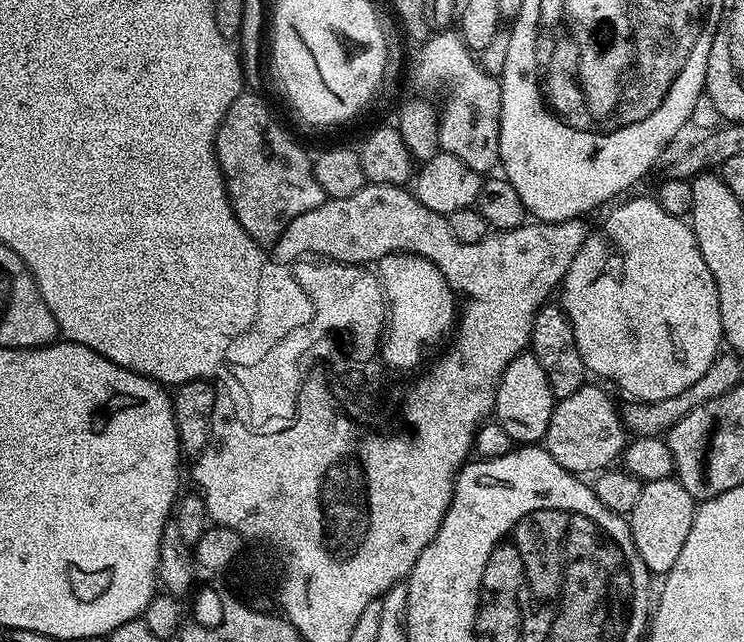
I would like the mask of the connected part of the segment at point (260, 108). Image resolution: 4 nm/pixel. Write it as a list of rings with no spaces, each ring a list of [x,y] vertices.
[[[242,94],[230,106],[216,135],[216,160],[220,163],[224,185],[228,188],[232,213],[238,218],[242,230],[246,230],[246,234],[250,234],[250,238],[254,238],[254,242],[265,250],[282,239],[291,220],[314,210],[326,199],[322,186],[318,186],[312,173],[310,156],[292,141],[291,134],[272,117],[271,110],[256,96]]]

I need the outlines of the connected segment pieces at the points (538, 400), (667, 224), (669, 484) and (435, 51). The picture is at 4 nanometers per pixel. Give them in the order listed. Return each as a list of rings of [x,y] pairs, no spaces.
[[[531,354],[515,356],[506,366],[499,386],[496,387],[495,423],[510,434],[510,438],[520,446],[532,446],[543,441],[550,426],[550,414],[554,407],[554,397],[550,382],[546,382],[546,370],[538,366],[538,358]]]
[[[636,196],[625,204],[617,203],[612,213],[604,220],[600,229],[589,231],[584,239],[584,245],[578,250],[578,254],[570,262],[570,270],[564,275],[562,281],[562,299],[568,320],[574,330],[574,338],[578,342],[578,350],[582,354],[582,362],[589,373],[592,372],[601,381],[613,380],[622,391],[636,402],[647,402],[650,400],[661,400],[662,398],[674,398],[674,394],[682,394],[686,386],[694,386],[706,370],[715,362],[718,353],[722,348],[722,314],[718,310],[718,286],[714,282],[714,274],[706,266],[702,259],[702,250],[692,233],[691,223],[685,222],[681,217],[674,214],[666,214],[662,206],[658,206],[655,198],[648,200],[644,196]]]
[[[675,478],[650,480],[644,484],[642,494],[638,494],[638,502],[630,513],[630,527],[634,546],[649,573],[666,574],[674,562],[678,562],[678,554],[682,554],[682,546],[686,546],[697,507],[697,501]]]
[[[440,30],[429,35],[423,41],[424,49],[420,52],[420,76],[428,88],[437,88],[444,101],[438,104],[438,138],[440,151],[454,154],[466,166],[481,174],[488,174],[492,167],[500,164],[500,81],[493,73],[484,69],[483,63],[473,53],[469,52],[464,39],[455,31]]]

